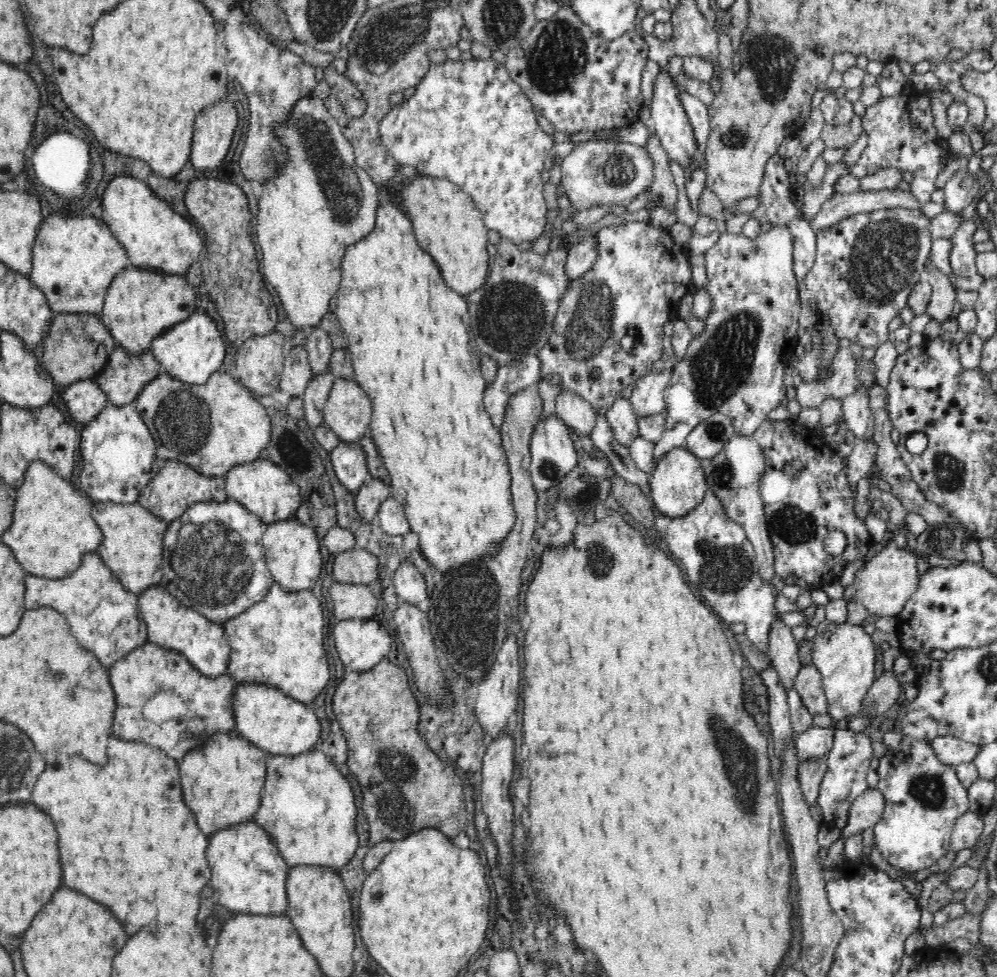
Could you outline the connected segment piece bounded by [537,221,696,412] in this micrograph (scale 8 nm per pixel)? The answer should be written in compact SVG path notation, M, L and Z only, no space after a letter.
M629 221L623 224L612 224L601 228L596 234L598 239L598 260L580 279L575 279L569 284L566 294L563 294L560 302L558 314L553 322L553 331L547 343L538 351L537 357L541 360L542 377L558 375L560 377L563 390L573 390L579 396L585 398L592 408L597 412L607 412L619 397L622 396L622 390L628 385L636 383L642 376L653 371L652 364L660 360L663 356L662 340L664 340L663 327L669 321L675 321L678 318L677 310L680 300L684 295L692 294L696 289L692 277L692 257L689 250L684 245L680 245L672 239L668 230L656 228L651 222Z

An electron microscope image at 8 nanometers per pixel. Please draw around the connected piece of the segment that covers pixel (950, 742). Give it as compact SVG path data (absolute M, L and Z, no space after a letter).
M950 735L936 738L930 744L939 762L955 768L958 764L973 762L981 750L981 746Z

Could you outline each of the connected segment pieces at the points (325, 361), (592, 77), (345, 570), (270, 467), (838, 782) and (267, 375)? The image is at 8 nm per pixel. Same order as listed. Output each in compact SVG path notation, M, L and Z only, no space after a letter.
M314 327L304 347L307 351L308 365L314 378L329 371L329 362L335 351L328 333L322 327Z
M561 6L558 12L546 20L537 20L526 40L516 48L505 52L505 67L523 93L537 106L555 131L568 134L584 130L616 129L638 121L643 108L641 78L649 59L649 44L644 35L634 30L614 41L606 39L586 26L582 19L568 6Z
M354 548L335 555L332 576L336 583L368 585L378 578L379 560L366 549Z
M264 458L234 466L224 475L227 498L238 501L265 525L295 518L301 502L299 486L283 468Z
M846 729L835 732L834 747L828 754L827 771L823 776L818 798L818 805L824 815L823 823L832 824L839 829L844 828L853 800L869 789L868 768L873 759L872 737L874 735L870 731L856 734Z
M276 332L244 340L235 353L240 382L258 394L270 394L279 387L285 362L282 346L284 335Z

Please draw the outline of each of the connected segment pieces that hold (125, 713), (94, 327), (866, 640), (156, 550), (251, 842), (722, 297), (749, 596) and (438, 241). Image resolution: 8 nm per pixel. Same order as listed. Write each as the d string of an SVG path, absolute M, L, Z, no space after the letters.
M150 642L138 646L138 649L114 662L107 670L118 702L114 712L114 736L122 740L142 740L150 746L164 748L170 758L180 760L194 748L202 746L202 742L206 742L208 738L236 730L233 693L237 681L228 672L216 678L208 678L196 670L182 654Z
M53 314L48 336L34 351L39 363L58 384L93 379L104 370L116 341L96 314Z
M819 616L817 623L817 632L813 638L812 662L814 667L818 669L824 692L827 698L827 714L832 719L840 720L842 718L851 718L853 715L861 715L861 702L864 694L874 682L874 663L875 663L875 649L876 645L868 635L863 625L854 625L848 622L838 624L830 622L826 618Z
M92 500L90 512L102 530L102 542L95 552L123 587L138 596L150 586L158 585L163 577L163 540L167 523L154 517L138 502L125 504Z
M254 820L238 822L238 825L226 825L226 829L210 834L206 859L212 870L210 886L220 896L220 904L233 913L248 915L283 914L286 910L286 878L290 866L286 864L279 848L271 841L270 835Z
M774 226L767 232L762 232L757 238L750 239L742 234L735 235L734 233L722 233L720 240L716 245L708 250L703 258L706 260L706 270L708 270L708 286L706 291L712 299L712 312L706 318L706 327L700 335L695 335L692 342L688 345L684 358L681 358L675 364L671 364L673 375L670 386L664 390L663 400L665 400L665 433L660 435L659 440L655 443L654 460L657 463L660 458L667 454L672 449L678 446L687 444L687 436L700 423L705 422L714 413L722 413L730 419L734 427L735 437L741 441L743 438L752 438L755 430L768 419L770 412L774 412L781 408L780 403L786 396L786 388L783 382L784 370L789 367L790 358L793 358L794 349L797 346L798 339L796 338L796 330L798 330L798 317L803 304L799 298L799 282L794 273L794 246L791 233L786 230L786 226Z
M708 489L702 502L679 518L666 517L655 508L653 501L650 509L655 517L655 529L668 544L670 552L686 568L686 580L700 590L699 597L706 605L712 606L712 610L716 610L726 626L734 622L745 624L747 640L760 654L768 652L768 630L771 630L774 621L784 621L786 630L807 621L804 614L796 611L776 612L773 588L764 583L760 576L753 544L748 540L744 528L726 515L724 506L712 490Z
M430 175L414 178L402 192L404 210L408 212L413 231L419 246L422 247L434 263L439 267L443 280L453 291L462 295L463 299L475 290L482 290L489 276L488 229L484 224L481 213L475 208L474 201L463 190L450 180Z

